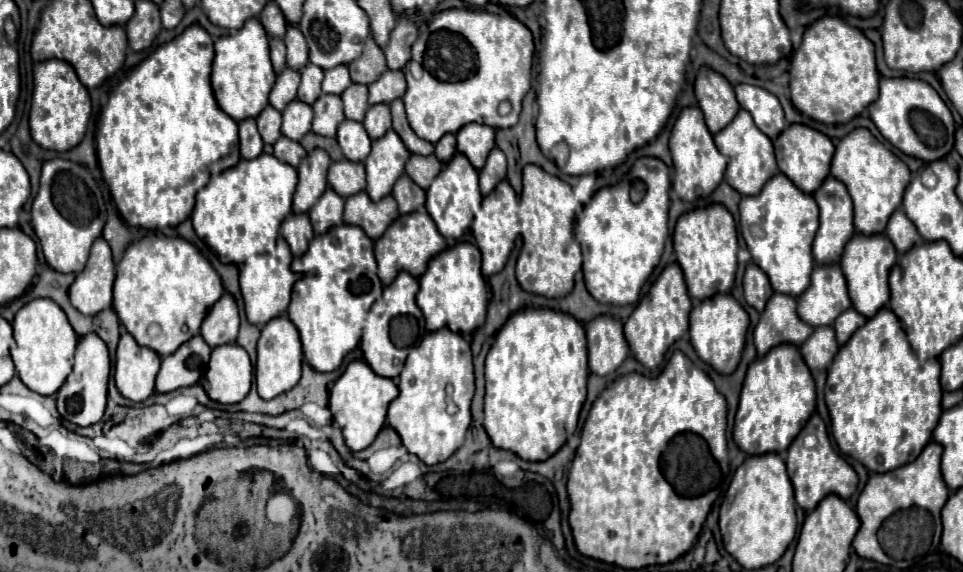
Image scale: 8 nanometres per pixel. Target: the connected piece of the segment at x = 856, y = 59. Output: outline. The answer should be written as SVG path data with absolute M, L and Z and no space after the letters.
M826 16L804 32L800 48L790 60L790 98L806 116L824 124L846 124L878 96L874 44L840 18Z

